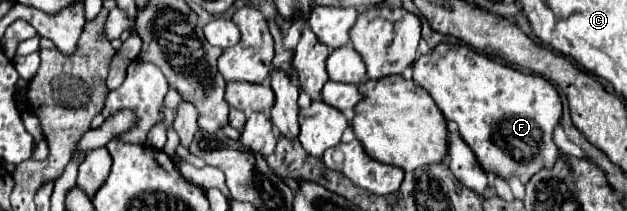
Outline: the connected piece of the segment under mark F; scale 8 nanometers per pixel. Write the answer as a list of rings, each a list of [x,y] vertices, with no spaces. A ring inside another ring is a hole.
[[[440,43],[432,53],[420,55],[414,61],[414,81],[432,95],[442,115],[448,121],[456,123],[460,137],[470,145],[478,163],[484,167],[484,173],[500,177],[504,181],[516,177],[526,185],[536,171],[554,167],[558,159],[564,159],[564,153],[552,139],[554,129],[560,123],[562,99],[548,79],[496,63],[488,55],[476,53],[464,45]]]

